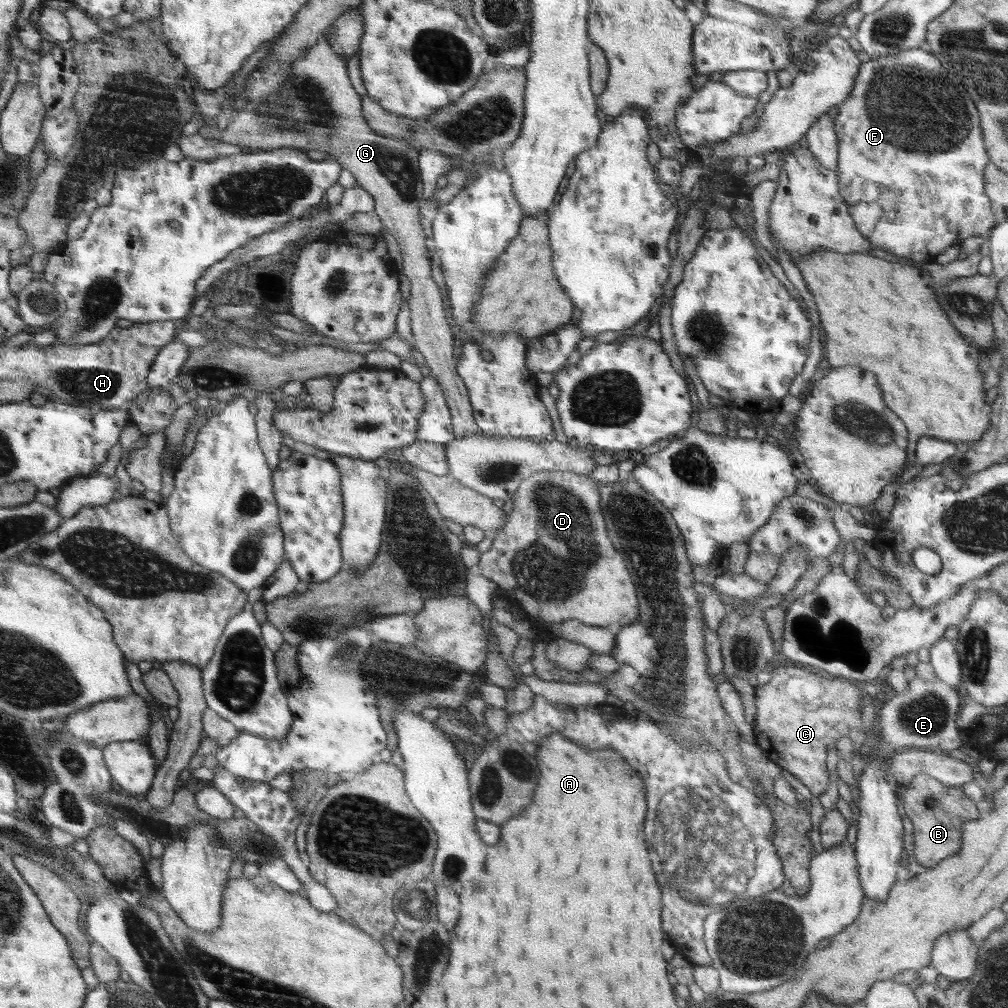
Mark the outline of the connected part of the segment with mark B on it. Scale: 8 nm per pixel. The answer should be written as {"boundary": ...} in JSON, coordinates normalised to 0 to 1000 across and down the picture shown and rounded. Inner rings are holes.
{"boundary":[[[911,768],[901,780],[887,779],[887,781],[898,808],[906,817],[909,855],[922,862],[938,851],[950,847],[953,840],[953,819],[972,812],[968,797],[958,791],[952,781],[938,781],[935,776],[919,768]],[[921,791],[927,792],[928,797],[922,799]]]}

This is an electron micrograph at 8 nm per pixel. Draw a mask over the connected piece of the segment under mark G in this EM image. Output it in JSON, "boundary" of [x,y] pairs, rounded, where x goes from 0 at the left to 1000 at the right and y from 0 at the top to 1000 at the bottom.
{"boundary":[[[324,39],[307,47],[302,60],[292,62],[289,76],[282,79],[281,87],[269,97],[269,119],[275,121],[275,117],[283,115],[285,123],[291,127],[283,135],[266,132],[266,121],[262,121],[262,116],[256,115],[258,109],[252,109],[248,102],[234,111],[234,115],[230,115],[221,130],[213,123],[202,120],[196,133],[200,138],[214,138],[247,147],[288,145],[303,149],[304,144],[325,152],[341,169],[353,176],[354,185],[371,196],[370,209],[397,245],[400,256],[398,270],[408,282],[406,304],[409,340],[421,353],[427,372],[439,386],[442,402],[447,406],[451,435],[476,432],[477,427],[469,412],[464,386],[452,369],[451,333],[438,305],[438,292],[429,277],[429,263],[424,255],[423,244],[426,239],[417,222],[419,214],[416,208],[420,199],[420,182],[416,169],[417,148],[368,128],[364,118],[360,116],[359,95],[347,83],[344,63],[339,55],[332,53]]]}

